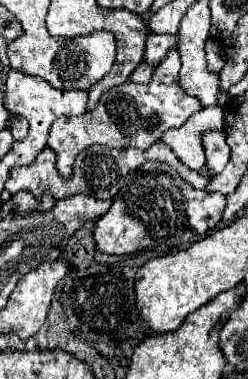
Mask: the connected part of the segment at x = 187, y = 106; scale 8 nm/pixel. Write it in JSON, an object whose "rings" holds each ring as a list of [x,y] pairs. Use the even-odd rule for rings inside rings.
{"rings":[[[172,50],[158,64],[148,84],[124,82],[120,86],[114,86],[100,96],[100,102],[94,110],[88,110],[80,118],[60,118],[60,122],[54,122],[48,146],[56,150],[56,166],[60,174],[68,178],[68,174],[72,172],[72,162],[82,148],[92,144],[108,144],[114,148],[146,150],[156,140],[160,140],[166,130],[180,128],[188,120],[188,116],[198,110],[202,110],[200,100],[188,96],[178,84],[178,52]]]}

